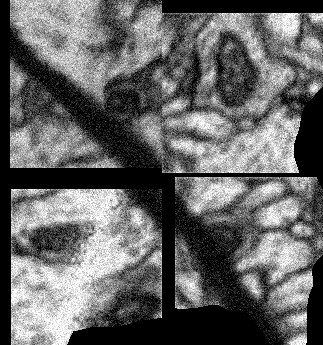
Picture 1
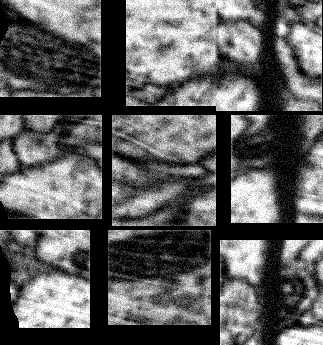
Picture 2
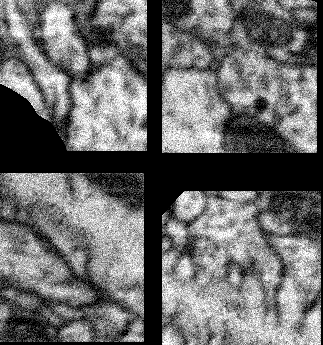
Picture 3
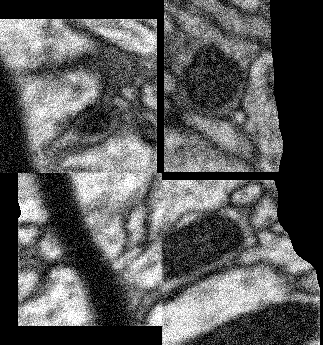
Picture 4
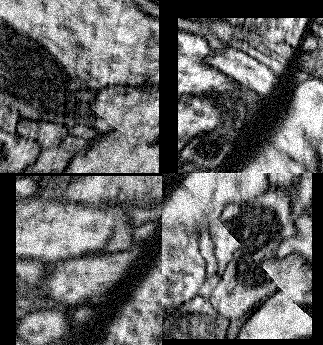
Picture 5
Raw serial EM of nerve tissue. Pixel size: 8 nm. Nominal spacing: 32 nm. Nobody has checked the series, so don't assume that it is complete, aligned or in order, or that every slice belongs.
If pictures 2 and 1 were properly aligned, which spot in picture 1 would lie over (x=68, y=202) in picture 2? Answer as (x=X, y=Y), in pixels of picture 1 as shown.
(x=22, y=159)

